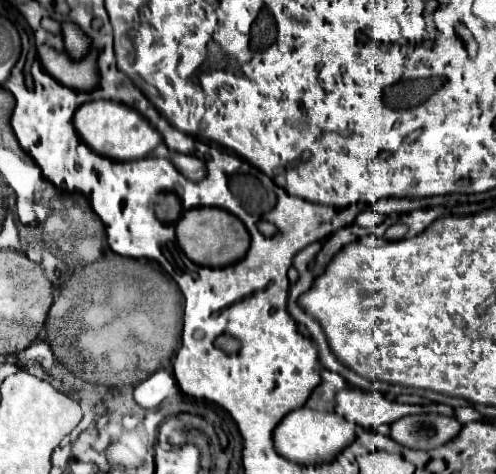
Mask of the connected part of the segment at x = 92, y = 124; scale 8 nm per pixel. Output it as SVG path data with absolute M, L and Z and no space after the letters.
M93 100L93 102L85 102L75 118L73 118L75 130L79 132L79 136L85 140L85 144L95 150L101 156L107 156L111 160L137 160L137 158L145 158L153 152L153 148L157 148L161 144L161 134L147 122L147 118L143 118L137 110L113 102L113 100Z

